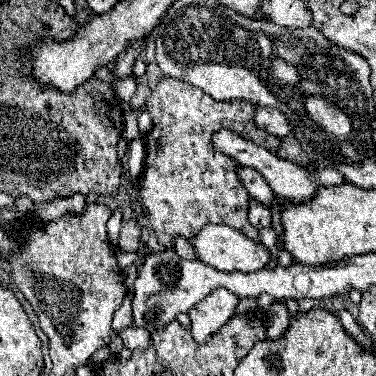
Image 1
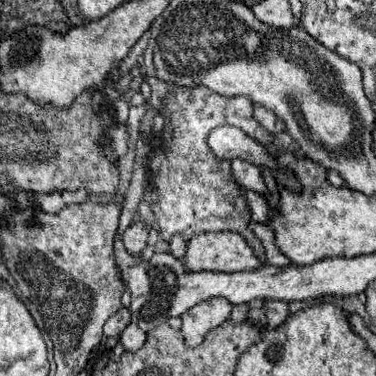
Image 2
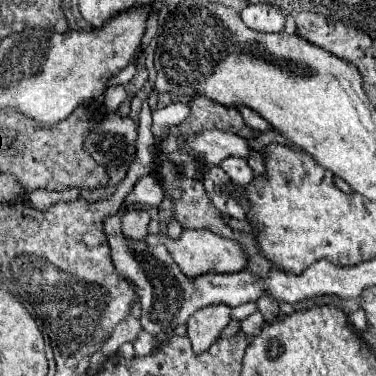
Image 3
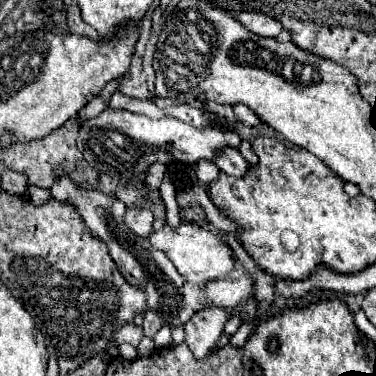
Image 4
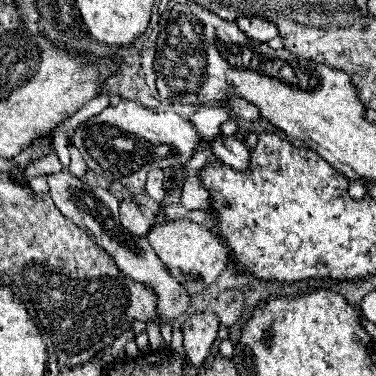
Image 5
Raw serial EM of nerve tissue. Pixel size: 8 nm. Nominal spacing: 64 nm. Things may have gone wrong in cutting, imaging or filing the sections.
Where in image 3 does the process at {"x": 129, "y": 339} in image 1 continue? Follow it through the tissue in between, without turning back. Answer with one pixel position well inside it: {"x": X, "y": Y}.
{"x": 145, "y": 344}

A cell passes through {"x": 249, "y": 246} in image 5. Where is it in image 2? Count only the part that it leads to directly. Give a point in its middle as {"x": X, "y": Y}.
{"x": 321, "y": 222}

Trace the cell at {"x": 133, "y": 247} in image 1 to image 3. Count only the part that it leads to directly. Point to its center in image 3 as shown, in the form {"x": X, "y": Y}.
{"x": 135, "y": 222}

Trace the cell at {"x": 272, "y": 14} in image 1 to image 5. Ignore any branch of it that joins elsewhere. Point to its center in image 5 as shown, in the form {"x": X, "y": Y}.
{"x": 260, "y": 31}

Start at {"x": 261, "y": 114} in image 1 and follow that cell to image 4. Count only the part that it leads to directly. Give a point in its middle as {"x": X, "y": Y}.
{"x": 246, "y": 116}

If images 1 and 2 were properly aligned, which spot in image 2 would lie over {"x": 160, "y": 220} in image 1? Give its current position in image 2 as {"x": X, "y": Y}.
{"x": 163, "y": 229}

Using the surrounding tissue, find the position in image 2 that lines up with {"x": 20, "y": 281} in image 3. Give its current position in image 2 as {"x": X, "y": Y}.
{"x": 24, "y": 280}

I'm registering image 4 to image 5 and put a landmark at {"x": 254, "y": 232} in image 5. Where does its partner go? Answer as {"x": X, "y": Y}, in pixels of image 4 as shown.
{"x": 248, "y": 233}

